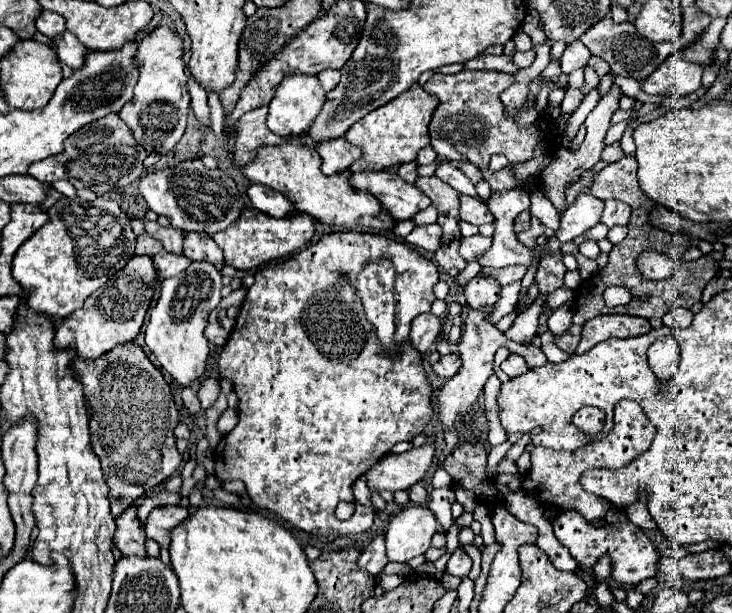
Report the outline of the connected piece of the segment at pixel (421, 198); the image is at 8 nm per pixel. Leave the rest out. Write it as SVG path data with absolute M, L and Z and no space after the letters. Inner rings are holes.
M392 170L356 172L352 174L350 184L356 190L366 190L374 194L396 220L410 220L414 214L432 204L416 184L404 182Z

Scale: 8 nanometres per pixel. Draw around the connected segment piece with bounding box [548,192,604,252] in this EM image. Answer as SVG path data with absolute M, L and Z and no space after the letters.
M580 194L576 198L576 202L568 208L568 212L562 214L560 220L560 230L556 232L556 238L548 240L548 250L560 250L560 244L564 240L572 240L580 234L584 234L586 230L590 230L592 226L596 226L600 222L604 210L604 202L598 200L592 194Z

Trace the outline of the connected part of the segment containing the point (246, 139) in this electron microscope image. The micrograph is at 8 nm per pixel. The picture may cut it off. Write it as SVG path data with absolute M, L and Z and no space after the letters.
M268 106L252 110L240 118L240 124L236 124L236 152L234 152L234 166L240 168L256 156L256 148L260 146L274 146L282 144L284 140L296 140L296 138L282 138L268 130L266 126Z

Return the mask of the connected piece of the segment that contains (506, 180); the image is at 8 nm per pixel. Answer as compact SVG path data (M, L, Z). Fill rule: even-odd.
M462 70L458 74L434 74L426 84L424 90L438 98L438 106L432 114L432 122L428 126L432 148L438 152L438 156L444 156L452 162L466 160L476 164L484 178L490 182L492 192L502 192L516 186L516 178L512 174L512 168L506 166L498 170L496 174L490 172L488 164L494 154L504 154L510 164L526 162L532 158L534 146L538 142L544 142L550 152L556 152L554 146L558 146L558 136L552 132L550 122L538 118L536 124L528 128L518 128L514 118L504 116L504 106L500 102L500 94L514 82L512 74L504 72L488 72L488 70Z

